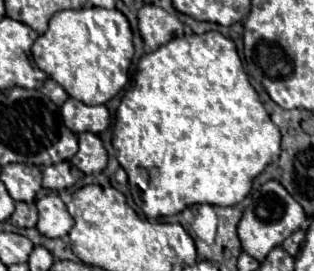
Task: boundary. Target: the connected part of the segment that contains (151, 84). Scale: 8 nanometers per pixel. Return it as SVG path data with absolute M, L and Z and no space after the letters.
M208 31L204 35L184 35L184 37L176 37L172 41L168 41L166 45L162 45L160 49L146 53L140 63L138 63L138 75L134 79L134 85L124 93L122 103L118 107L116 113L116 123L114 123L114 137L112 137L112 145L116 149L116 157L118 163L124 167L128 175L129 188L134 199L134 203L146 213L148 219L152 217L166 217L166 215L176 215L180 213L184 207L196 205L196 203L208 203L208 205L236 205L240 203L252 189L252 181L266 169L268 163L276 161L280 157L280 129L272 123L270 115L266 113L264 105L258 99L258 93L254 91L254 87L248 81L248 75L242 67L240 57L236 55L236 45L232 43L232 39L224 37L218 31Z

